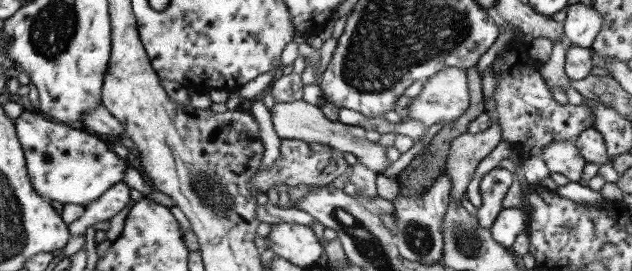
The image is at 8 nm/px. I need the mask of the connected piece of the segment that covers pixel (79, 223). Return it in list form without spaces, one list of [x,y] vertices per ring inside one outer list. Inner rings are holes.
[[[120,181],[109,187],[100,197],[88,202],[80,217],[67,225],[70,236],[84,233],[88,226],[114,217],[130,201],[130,188]]]

